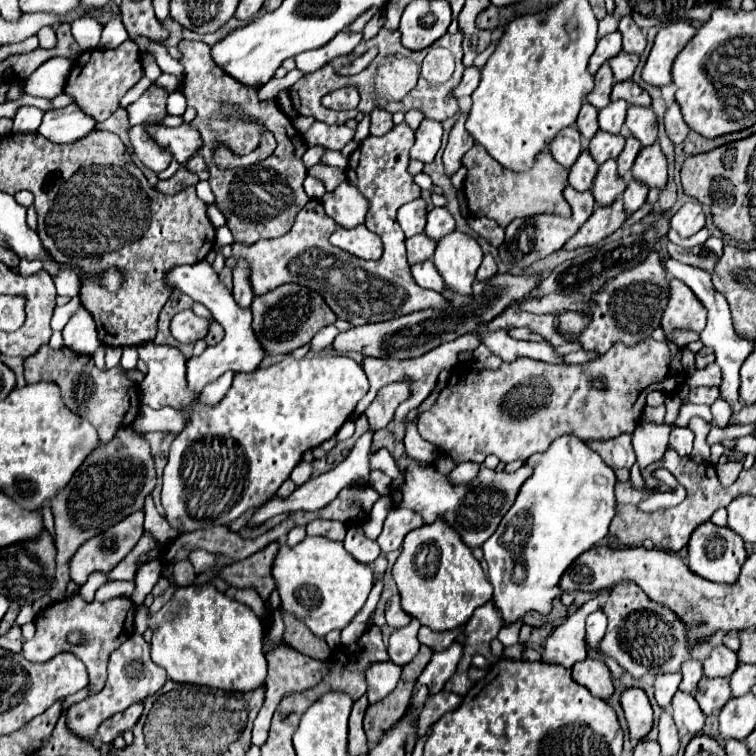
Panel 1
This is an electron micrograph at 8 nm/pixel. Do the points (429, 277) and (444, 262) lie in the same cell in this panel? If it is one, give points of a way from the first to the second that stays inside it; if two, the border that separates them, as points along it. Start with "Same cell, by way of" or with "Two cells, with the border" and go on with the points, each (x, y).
Two cells, with the border (432, 259), (433, 264), (437, 269), (437, 272), (439, 272), (439, 274), (441, 274), (441, 276), (443, 277), (446, 289)

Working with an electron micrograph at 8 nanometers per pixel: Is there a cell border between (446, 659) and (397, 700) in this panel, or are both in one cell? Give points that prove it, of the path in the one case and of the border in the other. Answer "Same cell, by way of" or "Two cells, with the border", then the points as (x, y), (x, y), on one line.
Two cells, with the border (414, 691), (416, 681), (419, 679), (419, 676), (423, 673), (423, 670), (426, 668), (426, 665), (431, 661), (432, 655), (434, 653)

